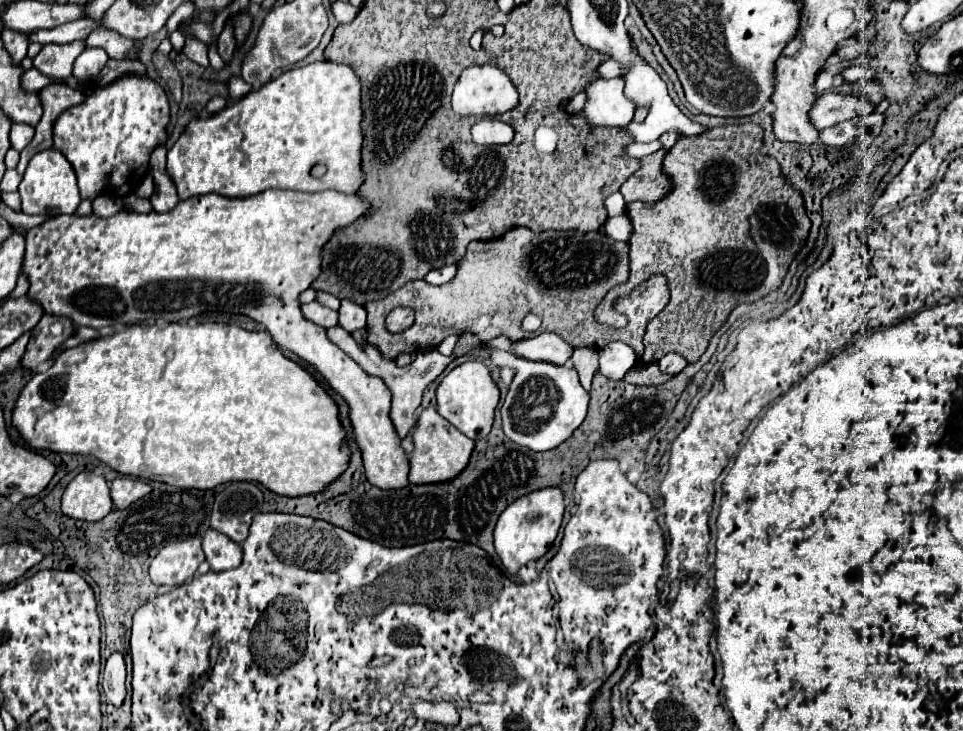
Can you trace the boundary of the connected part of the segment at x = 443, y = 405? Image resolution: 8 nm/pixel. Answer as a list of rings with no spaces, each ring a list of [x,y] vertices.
[[[468,360],[464,364],[456,366],[448,376],[442,378],[442,382],[436,390],[436,398],[438,398],[436,408],[438,408],[440,416],[444,416],[452,426],[456,426],[468,438],[480,440],[480,438],[488,436],[488,432],[492,428],[494,410],[500,400],[500,390],[496,386],[496,382],[492,380],[486,364]]]

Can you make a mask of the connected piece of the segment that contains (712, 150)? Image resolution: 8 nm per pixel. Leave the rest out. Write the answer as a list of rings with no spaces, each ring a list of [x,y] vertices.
[[[740,124],[718,126],[700,136],[680,138],[664,158],[664,172],[674,182],[674,190],[670,192],[670,196],[656,204],[628,204],[626,214],[634,224],[632,238],[628,240],[630,280],[606,294],[602,304],[596,308],[594,318],[602,324],[623,328],[627,319],[614,310],[614,302],[628,296],[628,292],[632,292],[632,286],[640,286],[654,274],[668,276],[670,302],[652,322],[648,322],[644,336],[646,350],[642,356],[644,364],[652,364],[654,360],[658,362],[668,352],[682,354],[690,364],[696,362],[706,352],[710,338],[722,328],[728,314],[738,304],[752,304],[782,286],[788,266],[804,246],[812,226],[804,210],[804,198],[790,186],[786,176],[782,176],[780,164],[774,158],[762,154],[762,136],[764,130],[758,124]]]

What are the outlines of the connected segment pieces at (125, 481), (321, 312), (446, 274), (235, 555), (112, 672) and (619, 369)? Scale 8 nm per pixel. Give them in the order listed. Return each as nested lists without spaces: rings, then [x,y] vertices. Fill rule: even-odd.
[[[116,478],[112,482],[112,500],[118,510],[128,508],[130,504],[134,504],[136,500],[140,500],[150,492],[152,492],[150,484],[136,478]]]
[[[312,302],[312,304],[304,304],[302,306],[302,314],[312,320],[314,324],[322,326],[322,328],[334,328],[338,326],[338,314],[318,302]]]
[[[444,266],[444,268],[438,268],[438,270],[428,272],[428,274],[426,274],[426,280],[428,280],[430,284],[440,286],[440,284],[450,282],[454,276],[456,276],[456,266]]]
[[[206,530],[202,540],[202,550],[206,554],[206,562],[214,572],[232,570],[242,562],[240,544],[232,542],[226,534],[220,534],[216,530]]]
[[[114,652],[108,662],[106,662],[106,668],[104,668],[104,678],[102,678],[102,688],[104,688],[104,694],[108,698],[110,704],[114,704],[116,708],[124,702],[124,696],[126,696],[126,664],[124,664],[124,658],[120,652]]]
[[[612,342],[600,352],[600,374],[610,380],[622,380],[624,374],[634,368],[636,354],[624,342]]]

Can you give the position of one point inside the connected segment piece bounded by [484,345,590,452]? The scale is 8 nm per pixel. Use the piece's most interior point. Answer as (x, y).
(545, 404)

